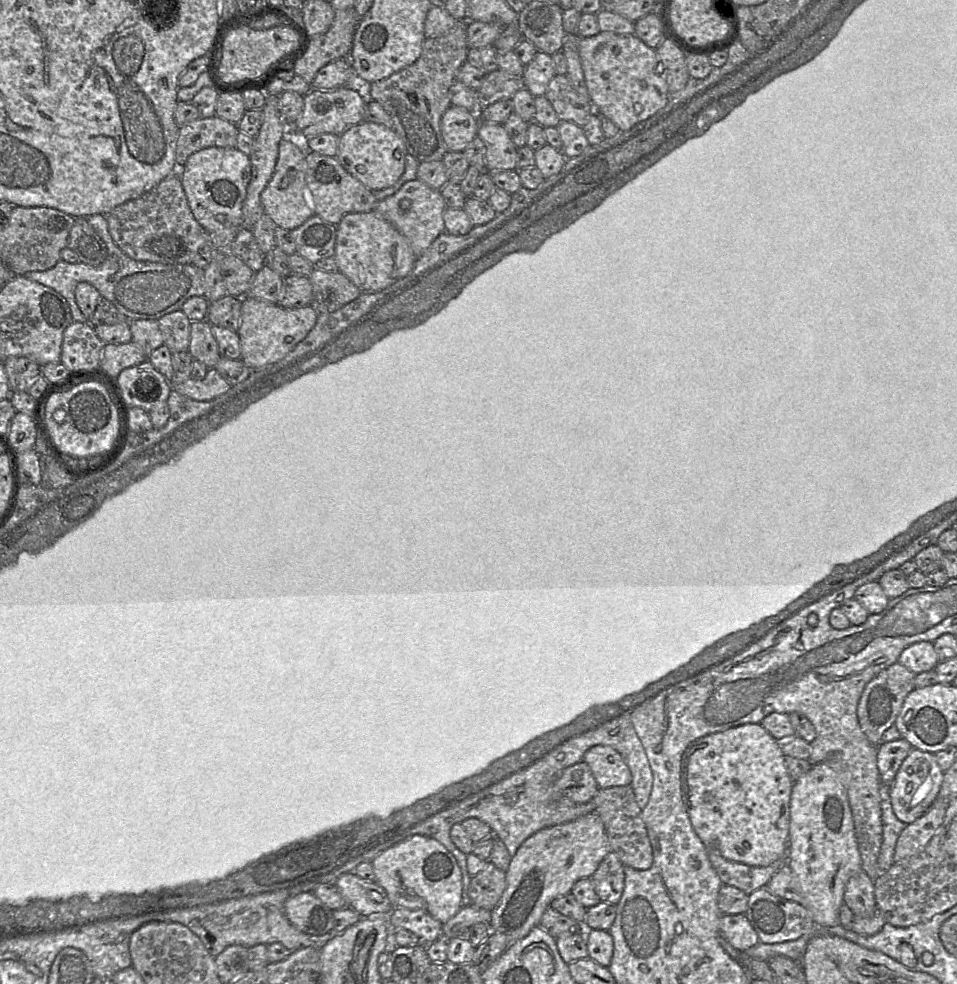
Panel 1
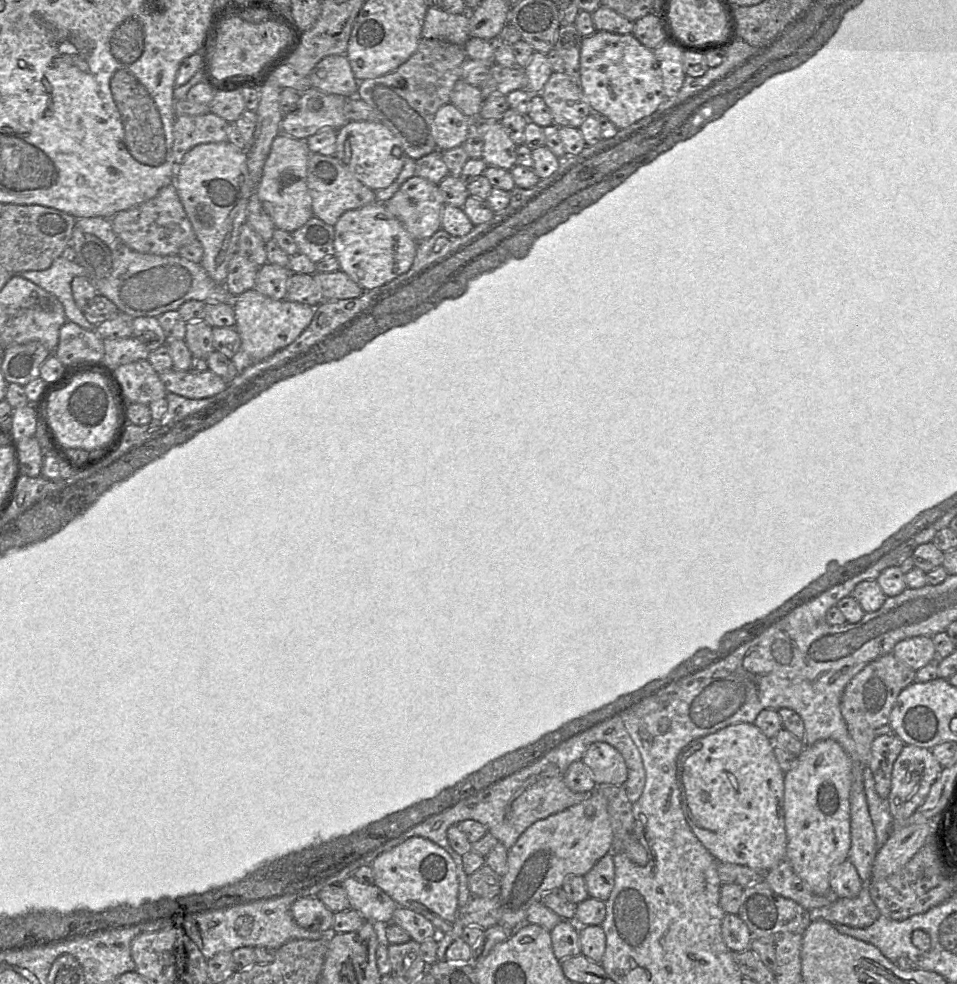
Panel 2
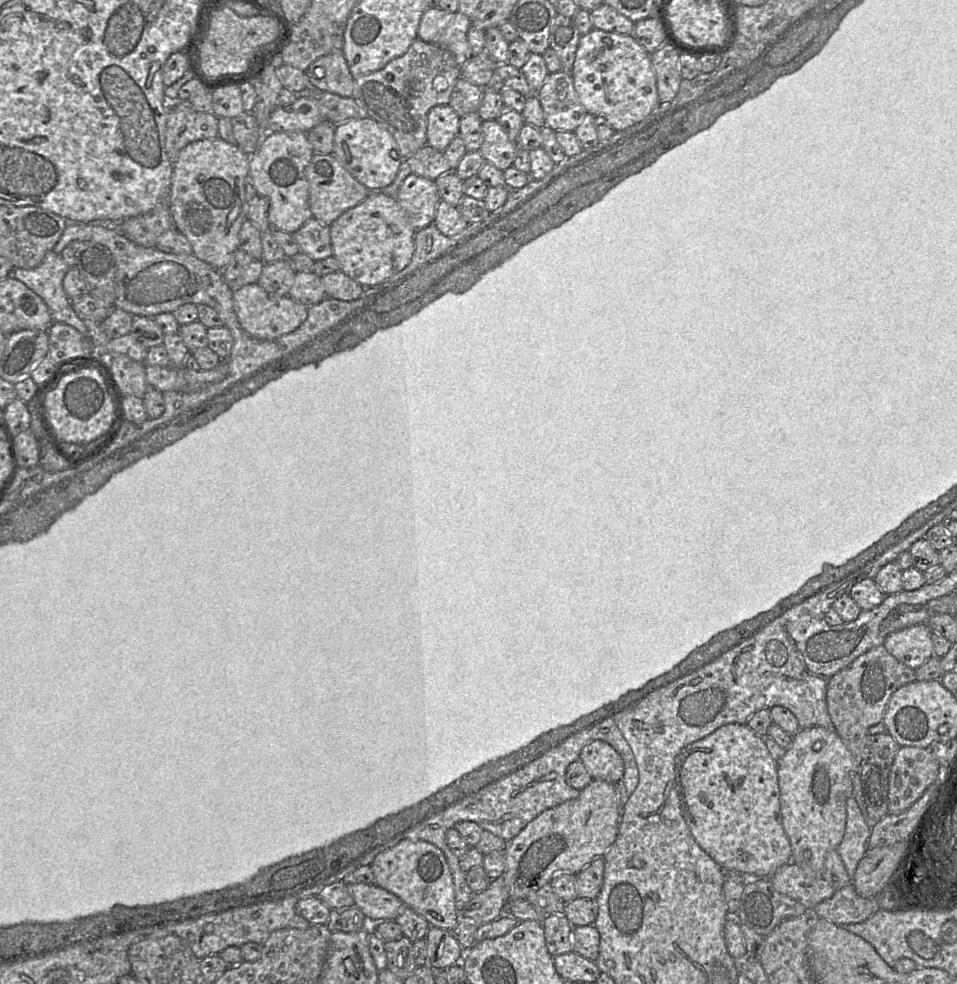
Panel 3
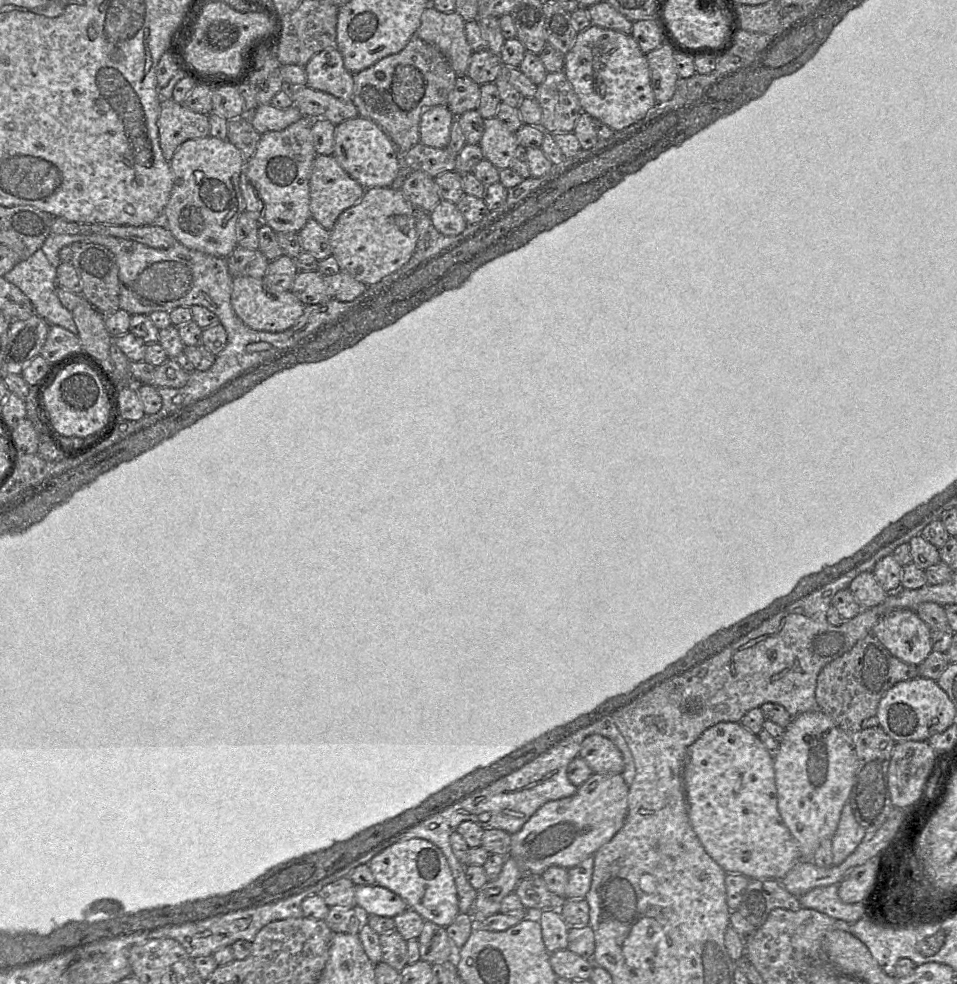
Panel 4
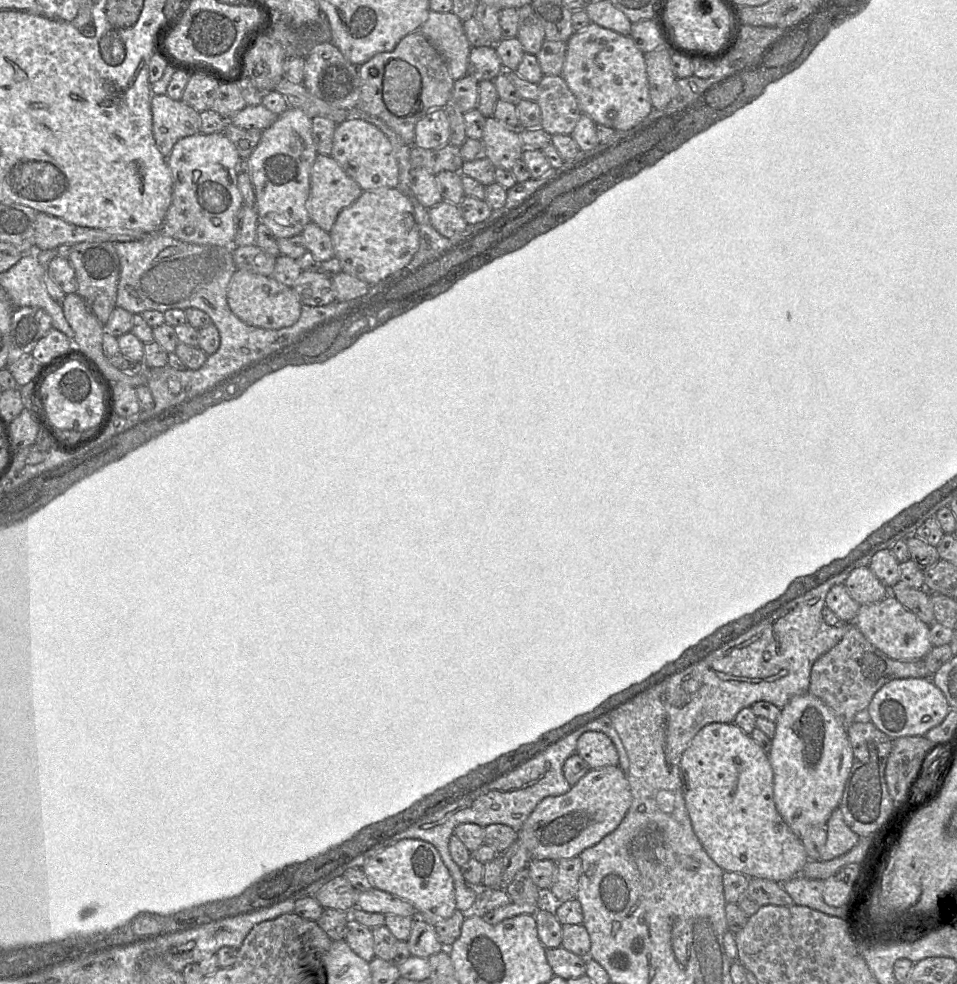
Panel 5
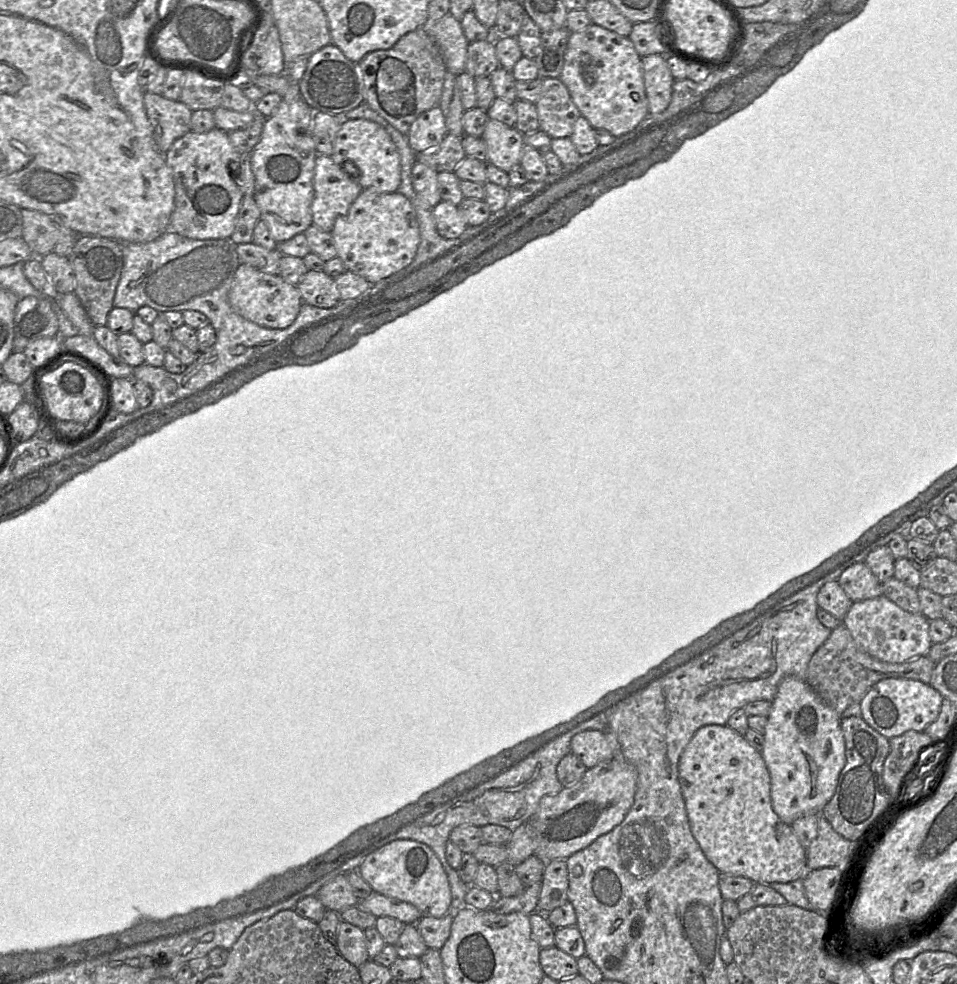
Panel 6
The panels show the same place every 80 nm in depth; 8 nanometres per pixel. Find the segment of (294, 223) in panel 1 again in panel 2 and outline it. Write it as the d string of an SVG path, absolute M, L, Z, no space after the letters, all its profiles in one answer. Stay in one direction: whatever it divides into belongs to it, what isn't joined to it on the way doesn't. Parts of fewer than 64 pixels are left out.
M279 134L272 142L256 194L277 229L293 233L314 216L307 186L310 154L306 140Z

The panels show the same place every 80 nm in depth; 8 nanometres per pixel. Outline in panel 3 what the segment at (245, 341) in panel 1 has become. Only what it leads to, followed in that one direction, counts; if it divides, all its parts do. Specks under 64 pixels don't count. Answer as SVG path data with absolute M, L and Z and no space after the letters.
M258 283L248 284L233 291L233 306L244 330L259 339L275 339L290 333L306 319L308 310L308 306L289 295L271 294Z

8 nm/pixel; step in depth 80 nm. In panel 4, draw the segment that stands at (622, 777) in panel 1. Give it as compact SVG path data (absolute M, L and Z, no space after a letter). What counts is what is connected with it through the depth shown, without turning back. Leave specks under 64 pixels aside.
M599 734L583 740L579 756L595 774L621 774L624 769L621 751L611 740Z

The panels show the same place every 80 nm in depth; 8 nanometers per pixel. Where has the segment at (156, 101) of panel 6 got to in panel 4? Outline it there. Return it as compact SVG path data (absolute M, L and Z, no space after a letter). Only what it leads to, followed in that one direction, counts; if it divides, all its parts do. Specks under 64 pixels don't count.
M173 99L161 100L157 125L160 148L168 162L186 140L210 135L208 115L191 111Z

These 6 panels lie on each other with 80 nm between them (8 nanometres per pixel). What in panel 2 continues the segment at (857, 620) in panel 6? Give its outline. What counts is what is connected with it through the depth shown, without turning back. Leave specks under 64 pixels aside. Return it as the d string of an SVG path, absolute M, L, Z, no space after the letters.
M916 636L898 642L892 654L914 671L936 661L936 650L932 637Z

